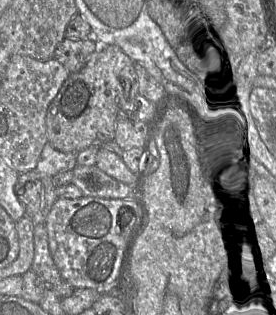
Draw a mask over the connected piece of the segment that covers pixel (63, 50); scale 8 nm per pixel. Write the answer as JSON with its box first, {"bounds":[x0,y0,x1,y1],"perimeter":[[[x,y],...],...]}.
{"bounds":[54,38,97,73],"perimeter":[[[65,38],[56,48],[54,59],[61,63],[71,73],[79,72],[97,50],[94,38],[68,39]]]}

